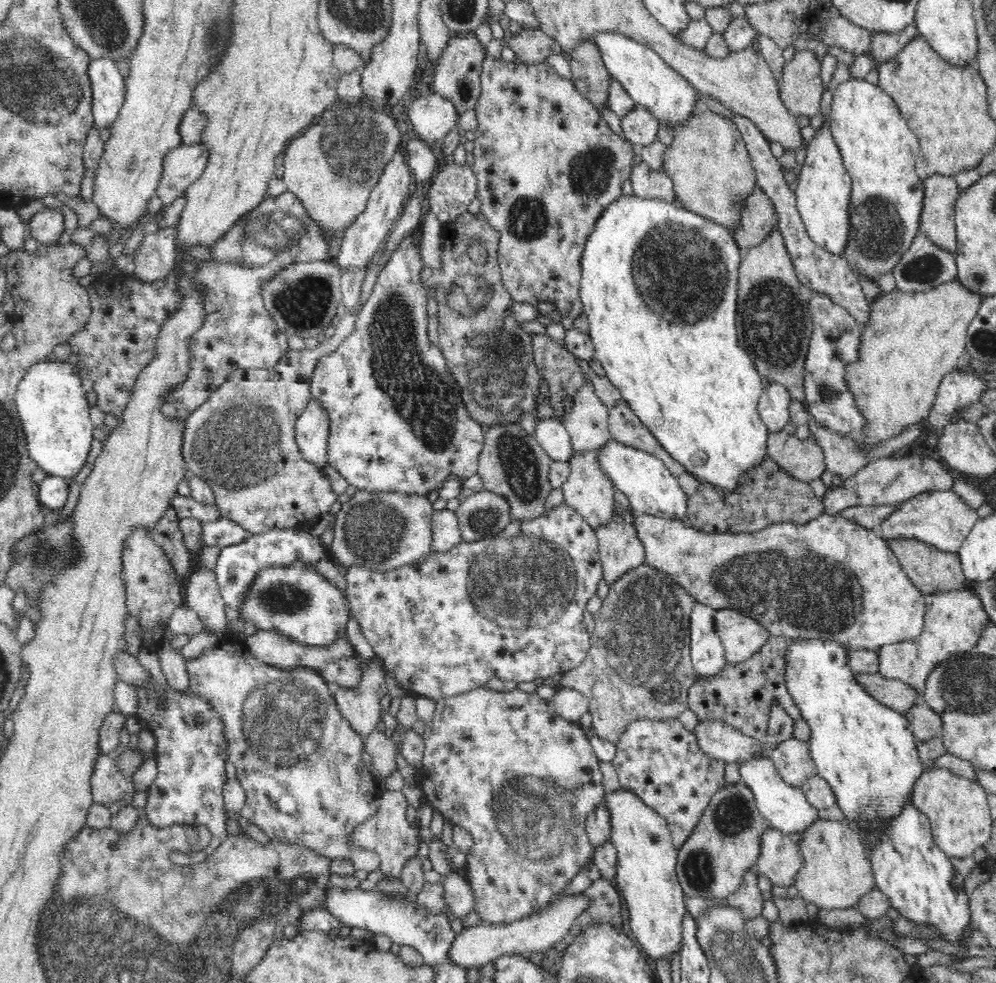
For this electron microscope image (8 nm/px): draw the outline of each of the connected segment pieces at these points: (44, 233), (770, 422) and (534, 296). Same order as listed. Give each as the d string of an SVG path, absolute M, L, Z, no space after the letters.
M42 208L30 220L30 235L41 244L56 243L66 232L66 216L60 208Z
M771 382L760 396L758 411L768 430L780 431L789 423L789 406L793 399L788 387L778 382Z
M486 55L481 68L480 75L481 91L475 104L478 120L477 131L474 140L474 164L472 168L476 171L479 179L478 198L482 200L482 212L490 219L490 223L499 234L498 262L501 270L501 278L504 285L508 287L510 296L515 301L528 301L532 303L550 300L564 316L572 319L582 313L581 296L579 284L582 276L582 254L584 252L588 237L592 234L602 216L604 210L615 200L622 196L624 182L628 182L632 162L634 162L635 147L628 139L616 134L602 116L594 103L590 102L573 83L573 79L563 78L558 75L552 67L544 61L520 62L519 60L506 62L503 59L493 58Z

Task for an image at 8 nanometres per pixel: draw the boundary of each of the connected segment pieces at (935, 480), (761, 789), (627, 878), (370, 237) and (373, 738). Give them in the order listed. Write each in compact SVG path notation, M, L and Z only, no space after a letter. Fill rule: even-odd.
M912 454L912 456L875 457L870 459L856 474L846 480L838 488L831 488L826 494L824 505L828 513L847 506L894 506L917 494L931 490L948 490L951 488L954 472L946 470L946 464L928 456Z
M752 758L748 763L740 765L741 781L752 789L758 809L773 826L787 835L795 835L808 830L818 820L818 809L814 808L806 798L801 787L786 784L779 775L775 764L768 758Z
M621 789L606 795L608 807L612 811L611 841L618 853L615 882L624 895L628 904L629 922L632 936L642 945L644 951L655 959L660 955L672 956L674 950L680 950L682 942L682 929L680 921L686 912L684 892L679 884L676 866L678 851L673 847L667 821L659 814L652 812L641 800L635 796L622 792Z
M400 144L378 173L376 182L369 192L368 200L365 202L365 207L343 230L333 261L339 266L363 265L366 261L370 262L380 248L380 244L384 242L388 229L392 226L395 218L399 216L404 200L411 196L410 186L412 186L412 169L408 163L406 147Z
M374 726L366 734L362 735L363 751L371 756L371 764L374 770L381 773L381 778L390 775L396 770L395 760L397 758L394 742L382 730Z

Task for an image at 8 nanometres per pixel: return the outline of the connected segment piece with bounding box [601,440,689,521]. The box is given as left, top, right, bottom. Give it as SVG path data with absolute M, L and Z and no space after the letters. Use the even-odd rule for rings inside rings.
M611 440L603 448L601 464L603 464L603 468L610 473L610 477L612 477L612 481L614 481L617 488L627 496L630 506L634 509L634 514L640 517L646 514L648 517L659 517L670 521L684 521L689 518L689 496L687 496L680 487L677 477L675 477L659 459Z

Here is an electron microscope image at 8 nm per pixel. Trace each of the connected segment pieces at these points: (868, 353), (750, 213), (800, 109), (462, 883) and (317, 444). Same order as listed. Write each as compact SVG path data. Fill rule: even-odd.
M952 280L925 291L904 291L898 288L888 293L881 291L867 302L869 313L859 323L855 350L857 358L848 359L843 364L846 391L852 395L852 403L862 419L862 426L859 428L861 437L856 443L862 455L870 455L882 449L881 445L888 445L928 420L942 375L948 369L956 367L958 357L965 351L968 325L975 317L980 300L979 296L964 290L958 281Z
M756 186L750 198L746 212L742 214L744 228L733 232L734 238L742 250L762 244L774 234L780 232L780 219L778 219L778 209L768 195L768 191L762 186Z
M795 52L784 59L777 83L777 98L794 118L814 117L820 109L824 85L814 52Z
M456 874L441 883L445 888L446 905L454 916L462 918L477 911L477 894L473 883L469 882L466 877Z
M310 401L294 423L294 442L304 463L322 469L327 465L328 417Z

